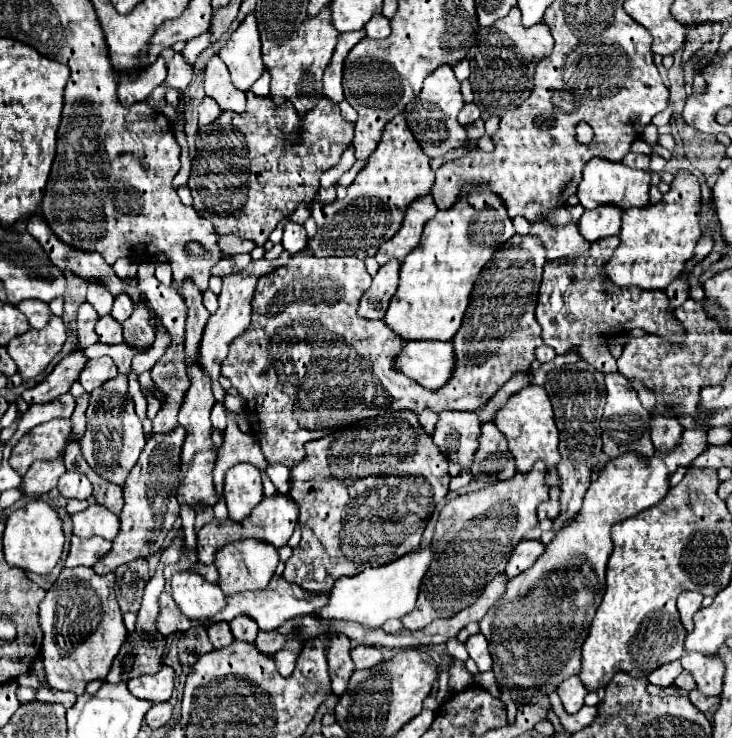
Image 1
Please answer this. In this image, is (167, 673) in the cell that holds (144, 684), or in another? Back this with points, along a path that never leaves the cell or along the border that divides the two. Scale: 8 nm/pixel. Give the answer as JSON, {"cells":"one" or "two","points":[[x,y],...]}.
{"cells":"one","points":[[156,686]]}

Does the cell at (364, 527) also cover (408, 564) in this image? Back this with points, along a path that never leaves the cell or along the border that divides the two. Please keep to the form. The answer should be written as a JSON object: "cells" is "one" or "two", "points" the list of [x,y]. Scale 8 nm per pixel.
{"cells":"two","points":[[358,574],[366,568],[380,567],[381,565],[391,563],[391,561],[395,561],[395,559],[402,557],[405,553],[410,553],[419,548]]}

